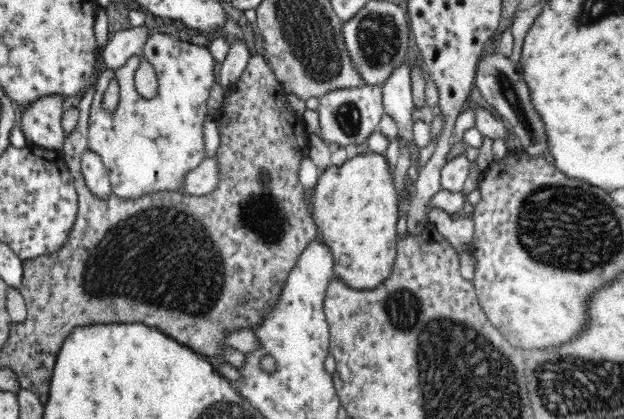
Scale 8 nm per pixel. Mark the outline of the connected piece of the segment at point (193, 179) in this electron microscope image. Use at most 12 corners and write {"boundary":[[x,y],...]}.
{"boundary":[[206,158],[184,178],[182,192],[202,196],[217,188],[219,161]]}

